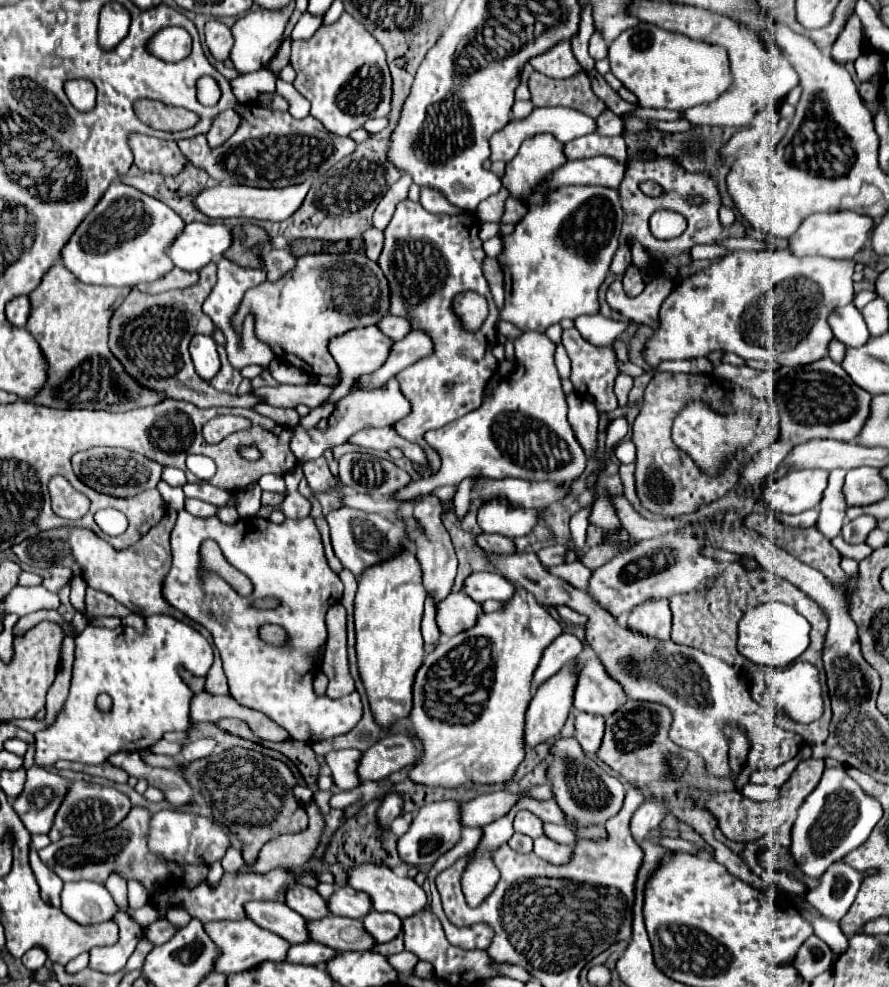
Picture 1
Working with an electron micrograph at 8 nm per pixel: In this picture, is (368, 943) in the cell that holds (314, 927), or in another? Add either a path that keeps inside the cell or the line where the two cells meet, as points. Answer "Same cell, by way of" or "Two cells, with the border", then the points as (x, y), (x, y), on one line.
Same cell, by way of (347, 945)

